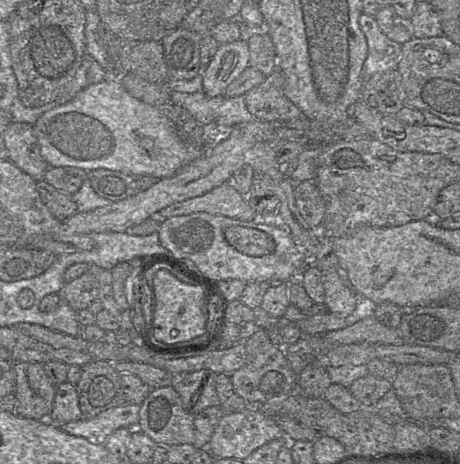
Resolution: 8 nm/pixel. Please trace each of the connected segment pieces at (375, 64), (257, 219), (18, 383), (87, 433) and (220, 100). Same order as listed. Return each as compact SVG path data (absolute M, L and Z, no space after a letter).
M362 13L359 17L359 25L368 45L368 55L362 68L363 80L375 73L398 69L401 44L389 39L372 16Z
M230 180L215 187L204 195L173 203L159 211L159 217L206 212L254 223L278 223L277 217L263 217L258 214L230 183Z
M13 362L15 371L15 413L21 417L48 420L56 386L38 362Z
M126 403L108 409L91 419L69 422L61 427L66 433L83 437L91 443L104 445L109 436L119 428L136 429L140 405Z
M172 91L171 99L203 125L214 124L222 133L237 124L254 120L246 107L244 95L227 97L223 94L209 97L203 91L196 93Z

